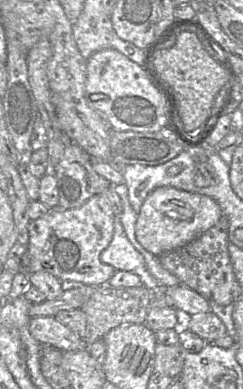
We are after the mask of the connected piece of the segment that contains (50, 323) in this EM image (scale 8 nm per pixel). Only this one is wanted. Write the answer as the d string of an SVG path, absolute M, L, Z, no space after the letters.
M35 316L29 322L31 335L42 346L53 346L61 351L79 351L88 349L89 344L59 322L55 316Z

